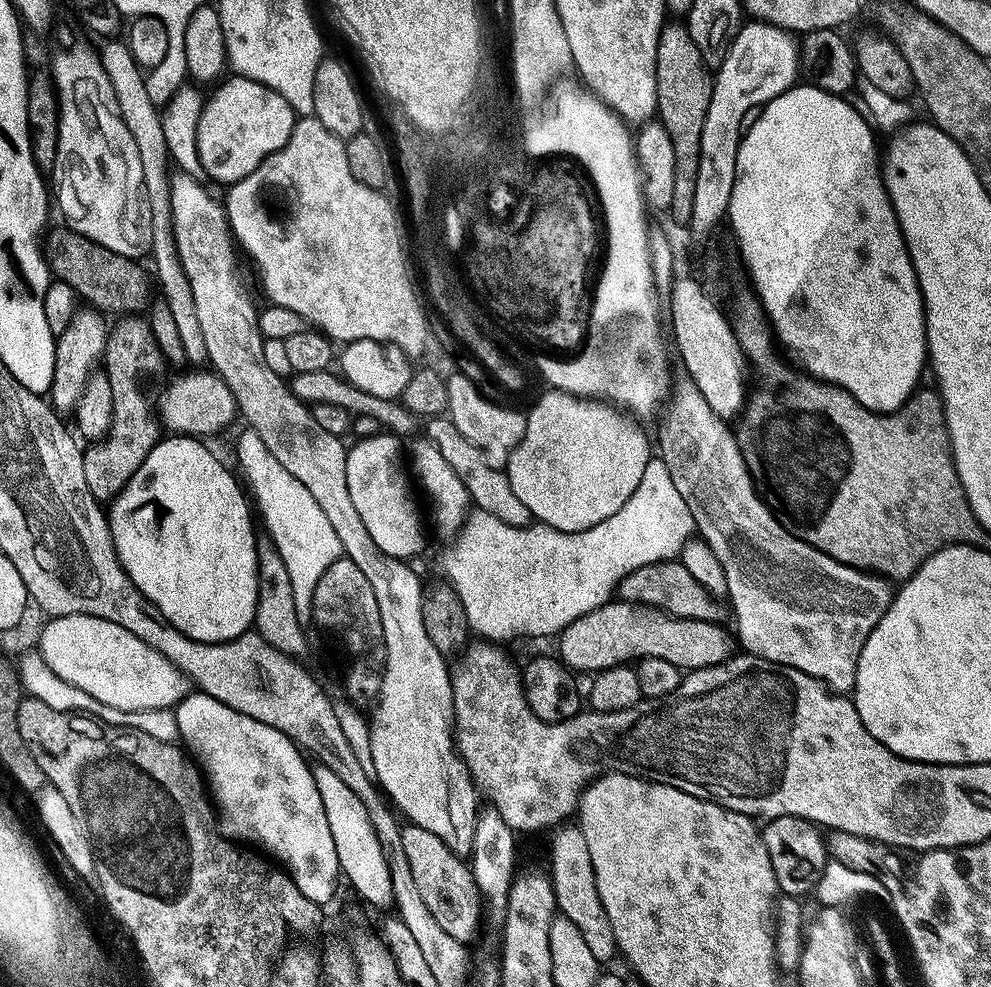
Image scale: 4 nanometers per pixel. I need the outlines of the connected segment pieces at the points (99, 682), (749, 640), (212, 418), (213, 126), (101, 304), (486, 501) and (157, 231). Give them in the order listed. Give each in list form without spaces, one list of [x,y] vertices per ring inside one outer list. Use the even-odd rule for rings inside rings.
[[[74,614],[51,617],[46,622],[36,645],[40,656],[56,676],[103,705],[123,713],[173,709],[191,691],[188,677],[168,659],[109,619]]]
[[[681,378],[675,381],[671,404],[672,409],[663,413],[658,456],[666,462],[670,478],[674,478],[674,487],[678,494],[682,494],[682,502],[690,506],[699,539],[705,540],[710,550],[718,554],[718,562],[722,562],[722,570],[726,570],[727,599],[732,600],[732,612],[736,615],[734,632],[739,647],[741,644],[747,655],[802,670],[802,674],[818,678],[833,692],[851,693],[856,686],[862,646],[866,646],[866,638],[870,638],[892,605],[893,581],[838,562],[814,545],[800,540],[793,532],[786,531],[757,492],[733,429],[706,406],[706,398],[702,398],[692,380]]]
[[[196,368],[174,377],[170,384],[163,390],[159,400],[156,400],[156,412],[161,425],[172,434],[191,435],[197,438],[208,438],[210,434],[222,431],[232,420],[237,417],[238,409],[233,392],[226,386],[223,379],[210,370]]]
[[[233,75],[231,79],[215,85],[216,93],[203,101],[200,117],[196,119],[196,158],[202,162],[204,172],[221,180],[224,186],[234,185],[246,178],[246,174],[255,170],[270,154],[284,148],[298,119],[282,94],[245,76]]]
[[[67,226],[54,228],[47,233],[42,247],[48,261],[49,273],[55,279],[69,284],[81,301],[87,302],[101,314],[123,318],[143,313],[143,308],[152,296],[152,290],[154,294],[154,280],[149,269],[140,265],[143,263],[139,259],[114,254],[114,250],[98,246],[98,242],[73,232]]]
[[[447,415],[433,416],[427,421],[427,424],[428,440],[434,442],[434,446],[438,446],[438,451],[442,453],[442,458],[446,458],[446,462],[450,462],[454,474],[458,474],[458,478],[462,478],[468,491],[469,501],[479,511],[494,514],[494,518],[519,528],[526,528],[533,523],[532,512],[526,506],[526,502],[522,502],[522,498],[518,498],[518,494],[514,494],[514,486],[510,486],[507,471],[487,464],[484,461],[484,455],[474,446],[474,442],[470,442],[464,437],[462,430],[458,430]]]
[[[147,196],[147,204],[151,214],[151,246],[150,260],[153,260],[152,270],[160,293],[164,296],[167,308],[170,310],[172,322],[176,328],[180,344],[185,356],[192,362],[191,365],[201,365],[207,359],[205,338],[198,323],[198,314],[195,313],[193,295],[190,284],[178,258],[177,246],[174,242],[172,211],[170,210],[170,196]]]

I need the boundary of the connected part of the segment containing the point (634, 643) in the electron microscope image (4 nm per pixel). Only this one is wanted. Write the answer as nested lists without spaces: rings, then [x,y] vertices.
[[[613,598],[607,604],[590,610],[590,614],[582,614],[582,618],[564,628],[558,637],[558,659],[574,672],[580,670],[589,674],[650,658],[662,658],[662,662],[670,662],[681,670],[685,664],[709,668],[723,664],[734,652],[733,633],[720,626],[710,620],[678,618],[668,612]]]

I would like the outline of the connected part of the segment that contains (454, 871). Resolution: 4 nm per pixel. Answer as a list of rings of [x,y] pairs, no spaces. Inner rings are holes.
[[[410,822],[401,829],[401,834],[403,849],[422,902],[429,907],[430,914],[446,934],[460,943],[470,943],[478,932],[479,924],[480,927],[482,924],[482,901],[471,867],[454,854],[455,849],[451,845],[424,827]]]

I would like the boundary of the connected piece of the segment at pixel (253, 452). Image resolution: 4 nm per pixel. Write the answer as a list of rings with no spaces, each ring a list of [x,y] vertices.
[[[244,430],[237,438],[236,460],[240,463],[239,475],[246,481],[247,491],[258,509],[259,519],[260,516],[264,519],[263,531],[274,542],[278,554],[282,554],[282,562],[286,562],[298,618],[301,622],[311,621],[314,586],[318,586],[318,578],[326,574],[326,566],[333,564],[342,555],[338,534],[334,534],[334,526],[330,526],[330,521],[326,519],[326,514],[322,514],[318,502],[310,498],[310,490],[306,490],[306,486],[302,486],[302,482],[294,478],[294,474],[285,470],[278,458],[270,454],[270,450],[266,450],[258,434]]]

